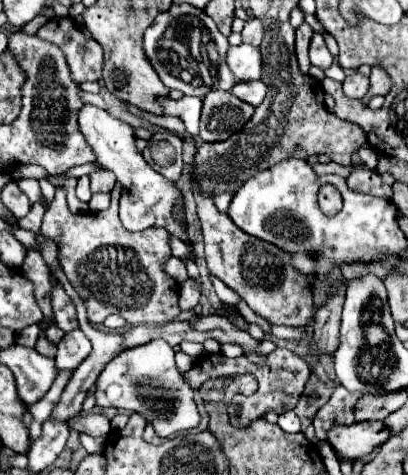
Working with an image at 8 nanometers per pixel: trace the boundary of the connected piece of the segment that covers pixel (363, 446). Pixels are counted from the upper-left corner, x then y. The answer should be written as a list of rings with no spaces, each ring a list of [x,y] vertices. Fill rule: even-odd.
[[[363,421],[351,425],[335,423],[329,429],[329,445],[349,459],[361,459],[387,439],[389,431],[383,421]]]

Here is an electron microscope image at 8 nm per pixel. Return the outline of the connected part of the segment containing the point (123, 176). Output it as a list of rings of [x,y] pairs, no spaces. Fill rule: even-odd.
[[[83,105],[79,109],[79,129],[97,157],[95,165],[113,171],[117,175],[117,181],[123,183],[127,189],[119,200],[119,217],[123,227],[129,231],[143,231],[147,227],[165,227],[169,233],[181,237],[187,245],[191,245],[183,227],[171,217],[171,209],[177,203],[181,189],[175,183],[167,181],[157,171],[153,171],[153,167],[143,159],[143,155],[135,147],[133,127],[111,117],[105,109],[99,109],[95,105]]]

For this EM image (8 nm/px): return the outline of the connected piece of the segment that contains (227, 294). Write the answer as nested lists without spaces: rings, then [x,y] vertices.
[[[211,275],[211,281],[213,283],[213,287],[215,289],[215,292],[223,301],[227,301],[227,303],[235,303],[237,305],[237,295],[229,289],[222,281],[219,281],[219,279],[215,279],[213,275]]]

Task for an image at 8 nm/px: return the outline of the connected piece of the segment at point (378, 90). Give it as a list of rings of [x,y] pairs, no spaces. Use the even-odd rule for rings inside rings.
[[[379,65],[371,67],[371,89],[363,101],[367,103],[373,95],[385,95],[389,87],[391,87],[391,75],[387,75],[387,71],[383,71],[383,67]]]

